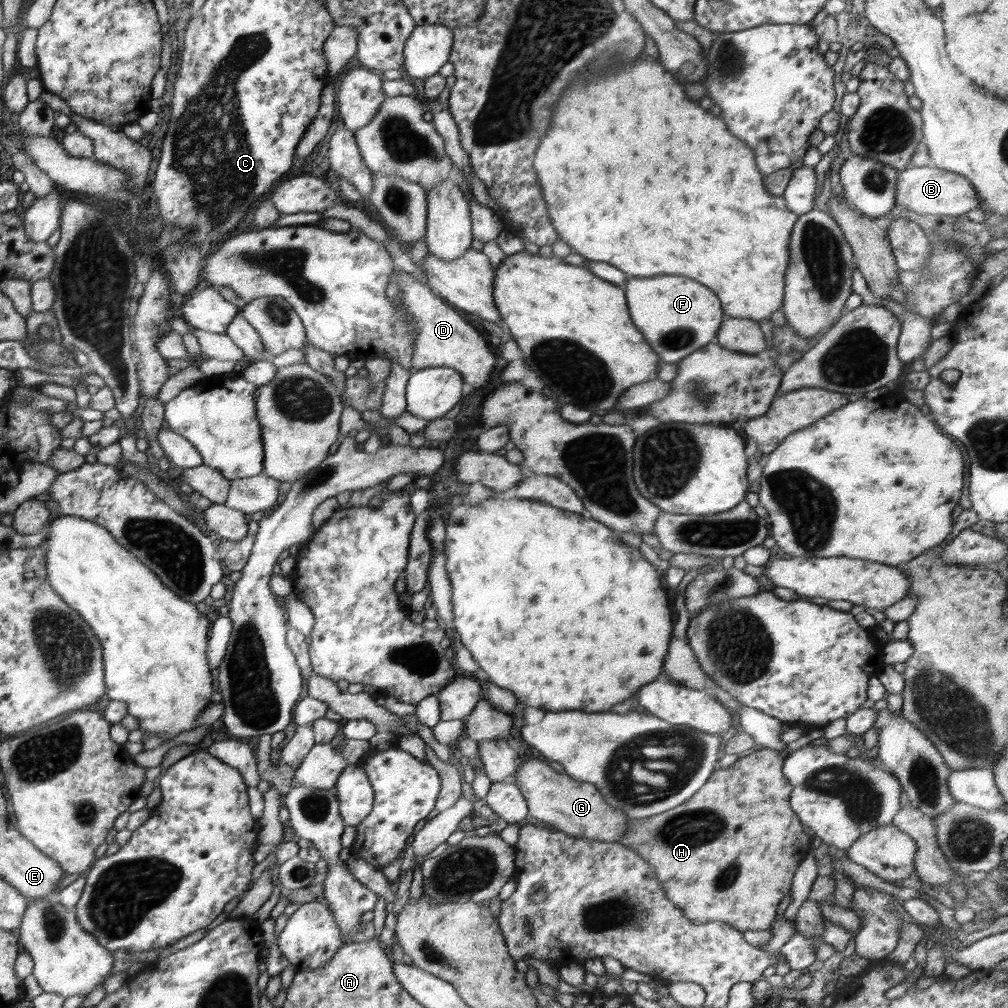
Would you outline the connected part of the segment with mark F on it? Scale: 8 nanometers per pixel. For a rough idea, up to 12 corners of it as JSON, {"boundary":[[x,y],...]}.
{"boundary":[[680,275],[624,284],[661,362],[714,342],[721,302]]}

